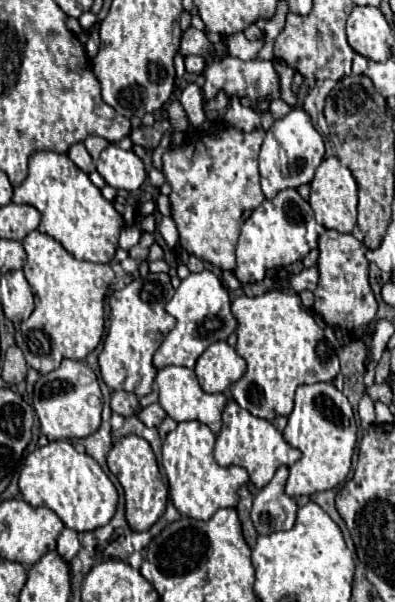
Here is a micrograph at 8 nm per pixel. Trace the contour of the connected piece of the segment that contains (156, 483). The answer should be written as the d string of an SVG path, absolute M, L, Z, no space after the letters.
M126 436L118 440L108 454L108 468L110 472L116 472L116 478L124 488L126 520L130 528L136 532L150 530L150 526L166 512L166 500L168 500L168 486L160 478L156 456L150 444L140 436Z

